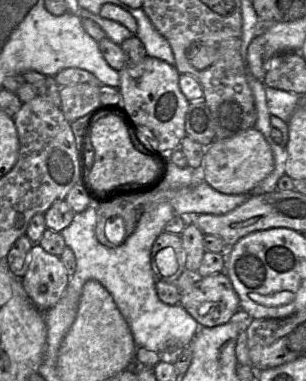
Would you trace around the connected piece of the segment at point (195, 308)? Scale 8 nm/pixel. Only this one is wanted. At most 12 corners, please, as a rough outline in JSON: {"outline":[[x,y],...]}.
{"outline":[[225,272],[181,290],[179,304],[203,327],[241,310]]}

